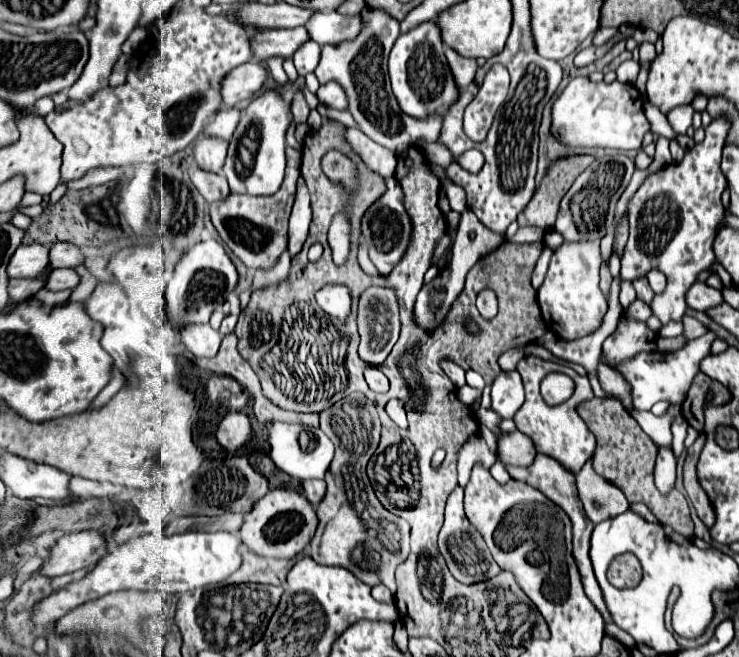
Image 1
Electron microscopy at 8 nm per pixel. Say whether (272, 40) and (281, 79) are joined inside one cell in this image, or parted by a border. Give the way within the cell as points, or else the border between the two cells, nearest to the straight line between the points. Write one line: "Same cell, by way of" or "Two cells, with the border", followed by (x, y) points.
Two cells, with the border (265, 63), (266, 60), (269, 60), (274, 56), (285, 59)

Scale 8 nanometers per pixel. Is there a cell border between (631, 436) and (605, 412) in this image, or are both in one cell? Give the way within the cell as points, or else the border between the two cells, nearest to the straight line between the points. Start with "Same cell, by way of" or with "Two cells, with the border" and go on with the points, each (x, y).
Same cell, by way of (606, 416)

